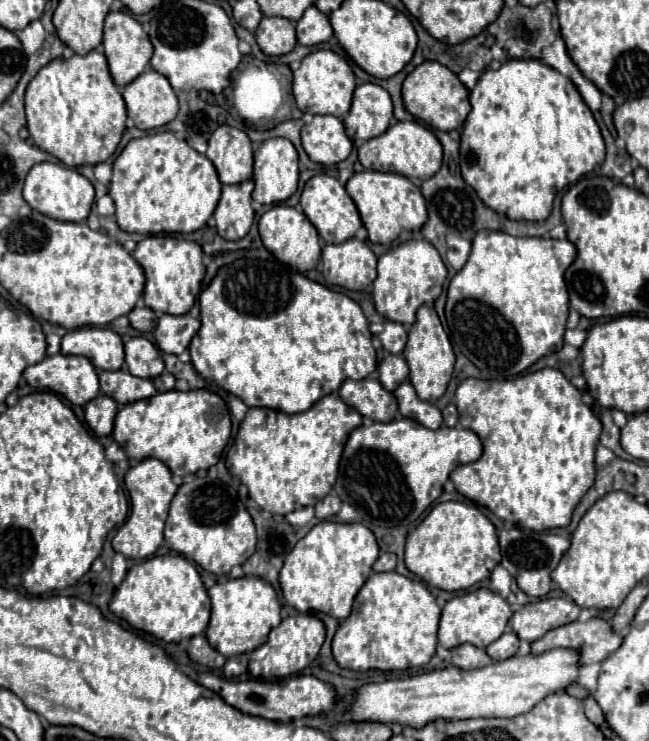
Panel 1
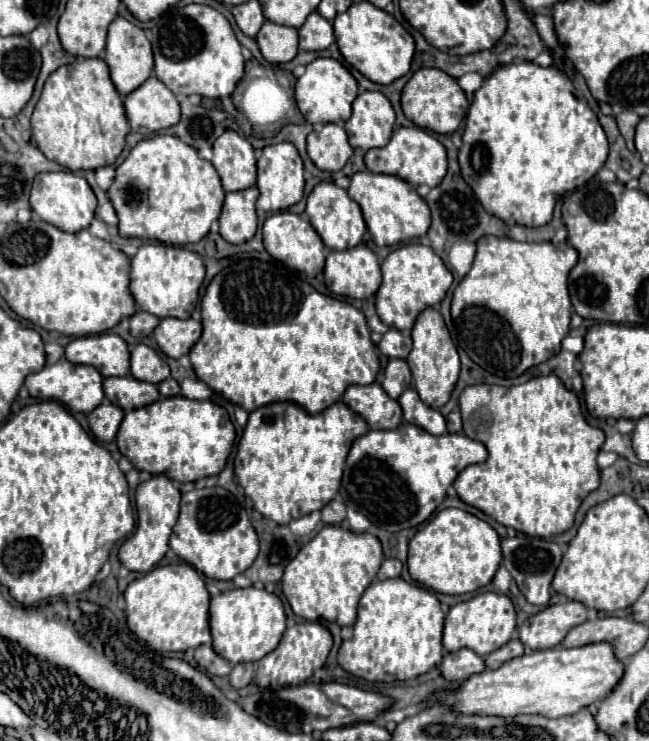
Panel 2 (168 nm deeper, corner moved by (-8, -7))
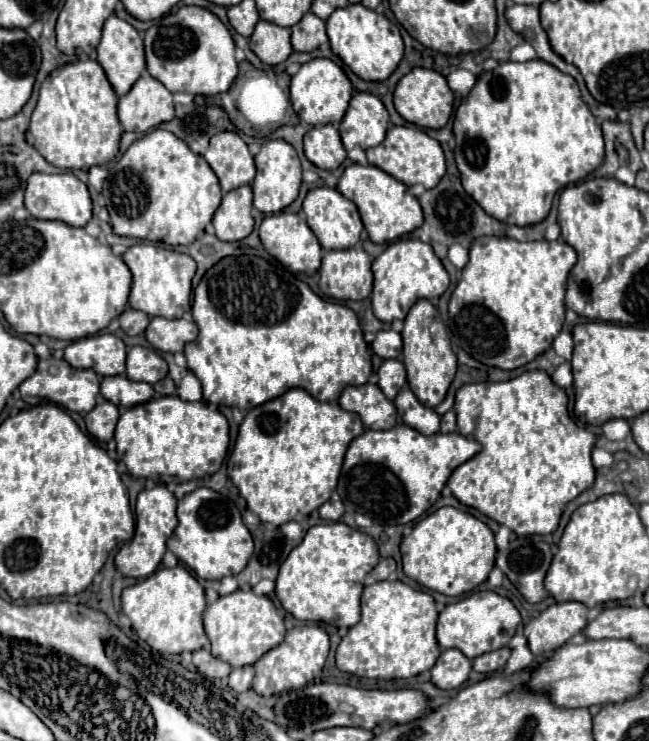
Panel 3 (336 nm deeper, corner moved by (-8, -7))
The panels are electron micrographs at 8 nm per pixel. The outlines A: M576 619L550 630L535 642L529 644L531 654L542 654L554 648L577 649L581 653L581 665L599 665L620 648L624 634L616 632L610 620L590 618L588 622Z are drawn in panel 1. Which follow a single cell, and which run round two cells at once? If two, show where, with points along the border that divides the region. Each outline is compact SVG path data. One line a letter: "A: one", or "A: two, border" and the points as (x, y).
A: one

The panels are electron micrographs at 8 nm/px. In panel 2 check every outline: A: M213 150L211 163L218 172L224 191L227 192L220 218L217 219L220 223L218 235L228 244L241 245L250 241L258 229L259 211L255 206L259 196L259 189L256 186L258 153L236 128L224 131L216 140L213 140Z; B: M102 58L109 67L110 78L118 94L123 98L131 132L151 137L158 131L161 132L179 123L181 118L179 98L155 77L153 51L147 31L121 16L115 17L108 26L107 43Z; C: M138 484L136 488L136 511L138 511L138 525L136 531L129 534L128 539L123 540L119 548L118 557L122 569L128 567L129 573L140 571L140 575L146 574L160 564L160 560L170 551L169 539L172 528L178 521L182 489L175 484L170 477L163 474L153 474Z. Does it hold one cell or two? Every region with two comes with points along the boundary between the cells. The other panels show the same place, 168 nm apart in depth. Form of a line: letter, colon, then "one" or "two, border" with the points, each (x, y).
A: two, border (255, 186), (241, 190), (227, 192)
B: two, border (153, 72), (136, 89), (123, 98)
C: one

